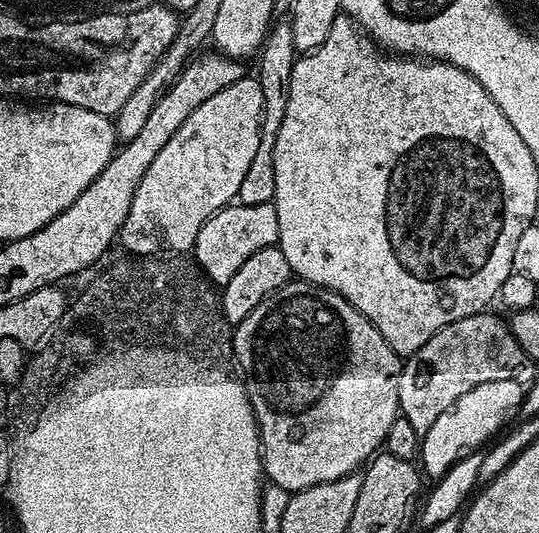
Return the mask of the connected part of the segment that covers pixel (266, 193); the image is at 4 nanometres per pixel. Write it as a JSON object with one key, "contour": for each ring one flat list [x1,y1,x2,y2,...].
{"contour":[[276,19,257,53,257,61,259,60,257,79,263,95,263,129,261,142,257,146,257,155,241,182,241,190,237,197,240,204,269,204,274,201,277,178,273,174,273,146,277,142,277,130,281,130,281,118,285,118,285,102,289,102,289,82,293,79,296,59,297,51,293,44,293,26,290,19]]}

